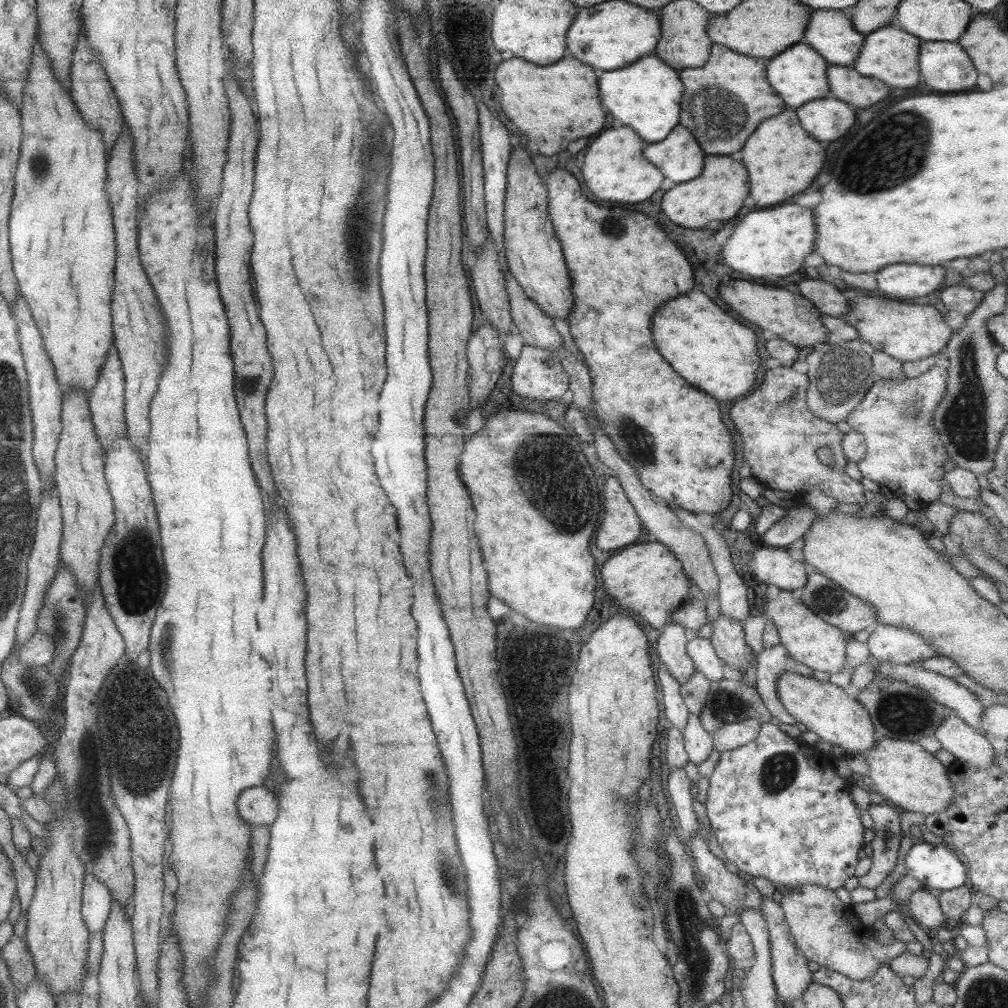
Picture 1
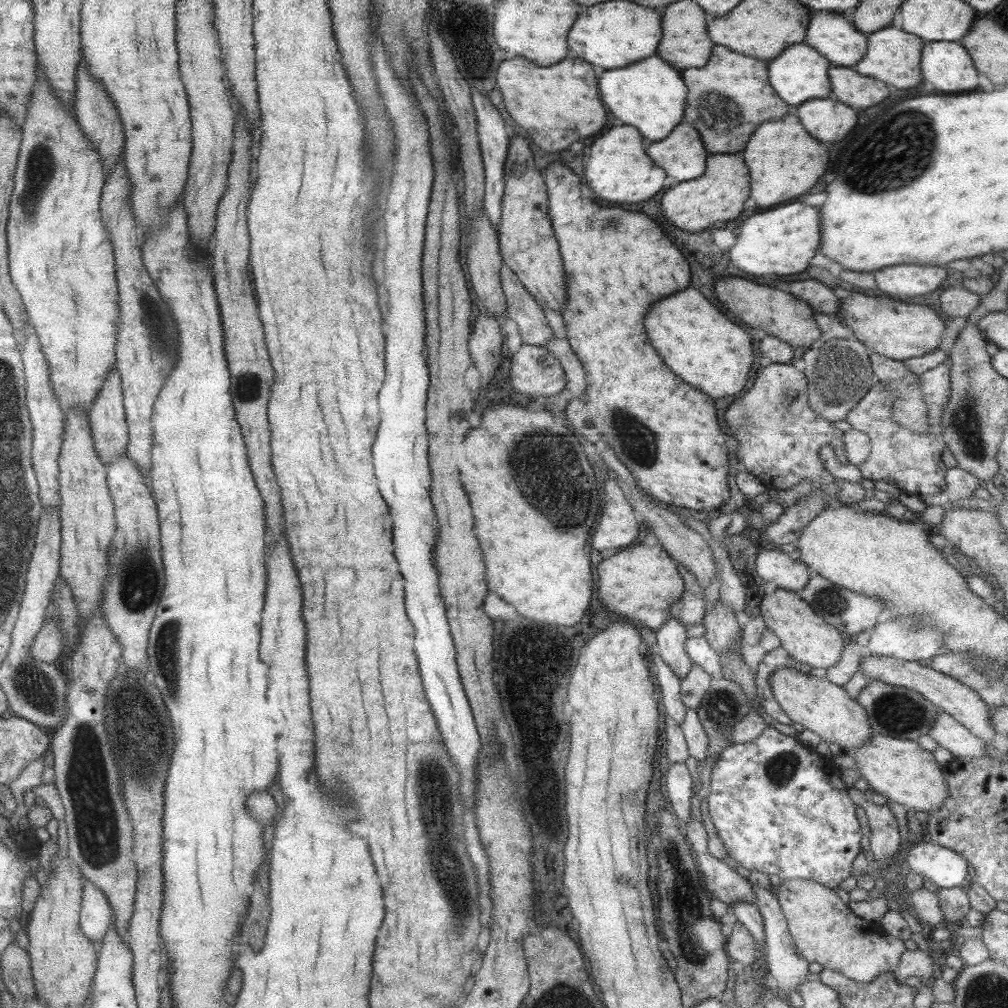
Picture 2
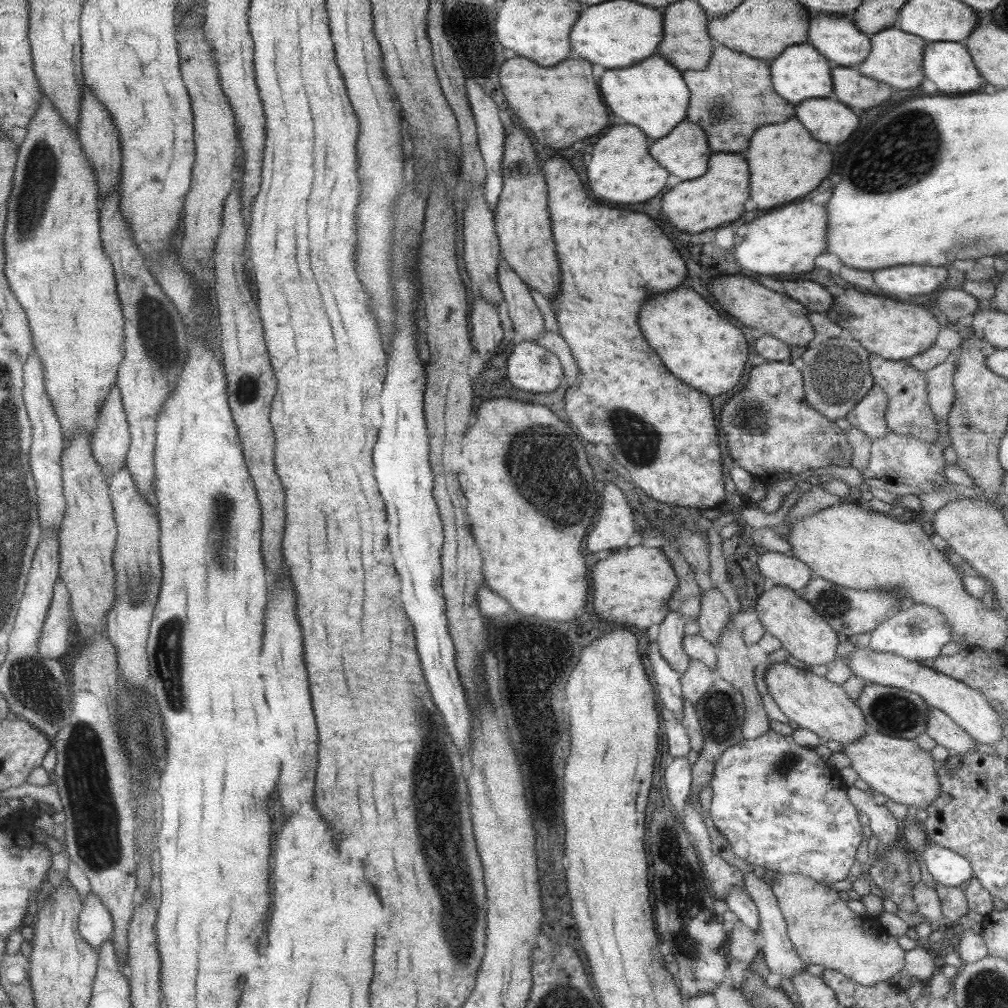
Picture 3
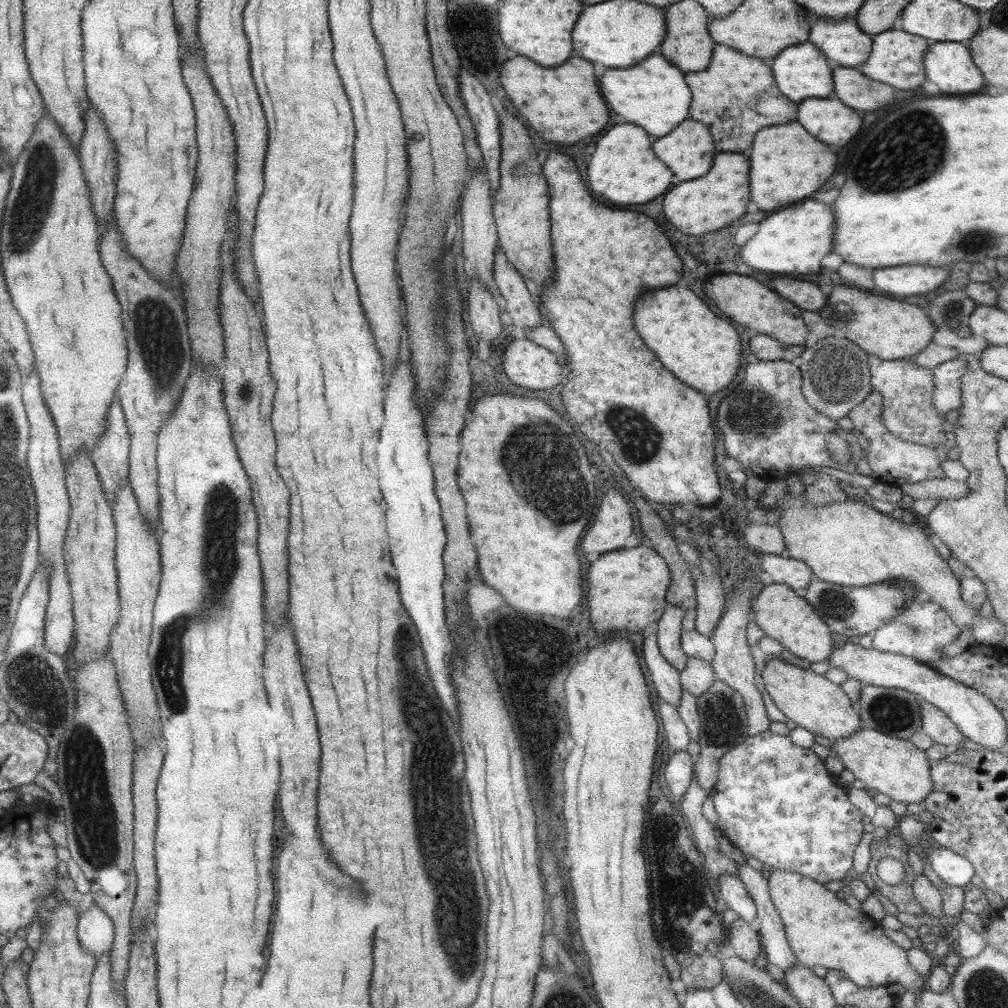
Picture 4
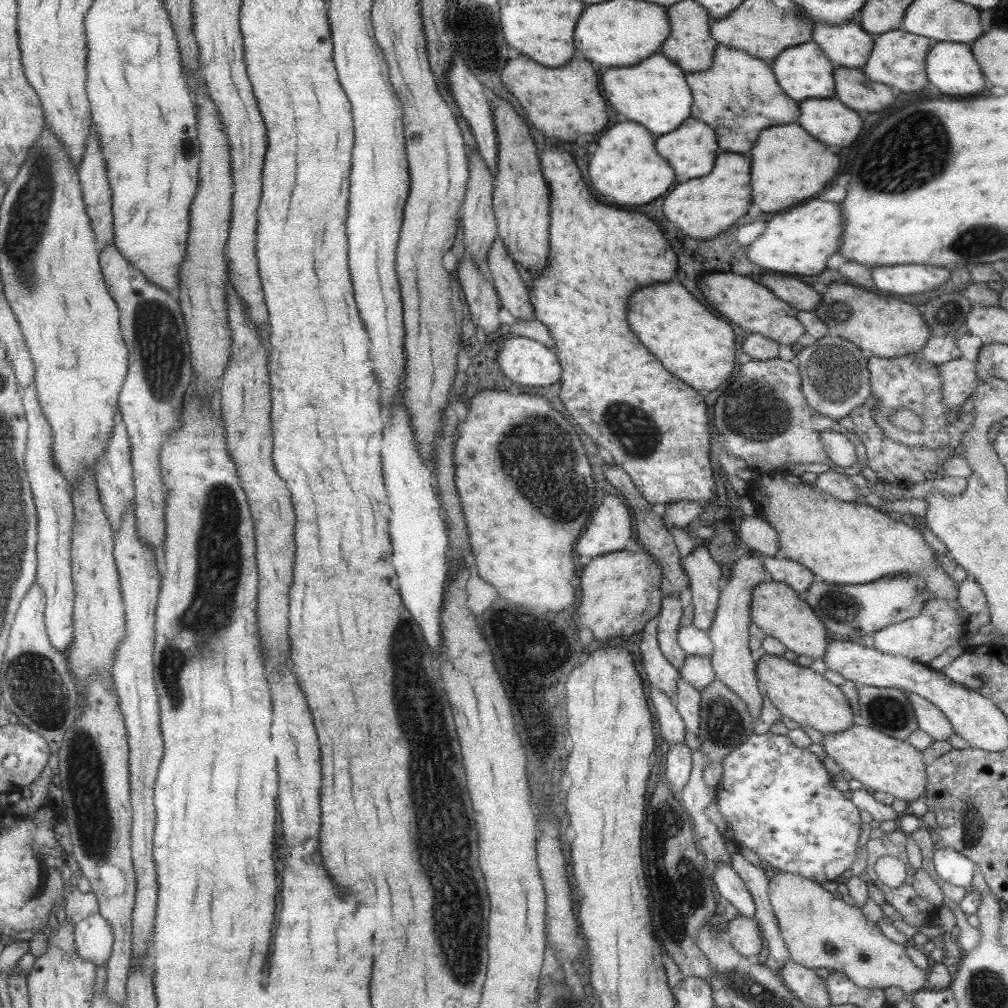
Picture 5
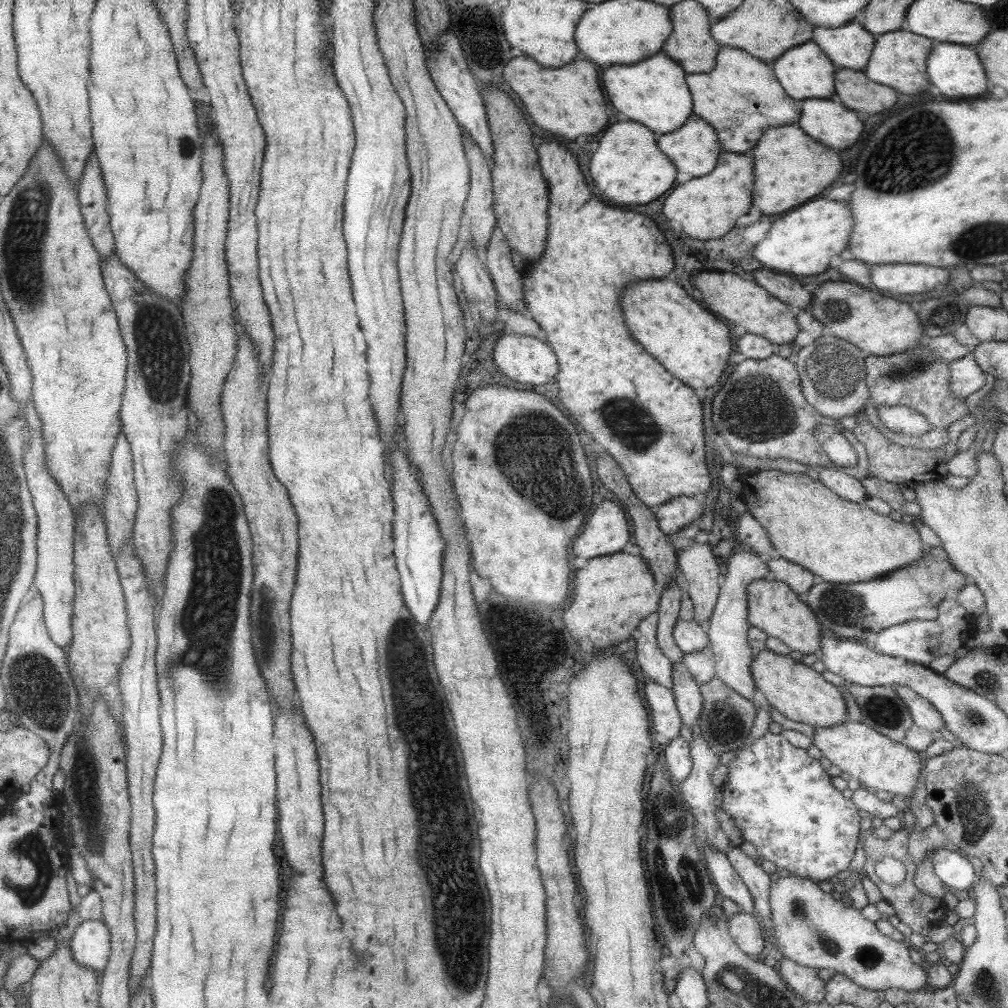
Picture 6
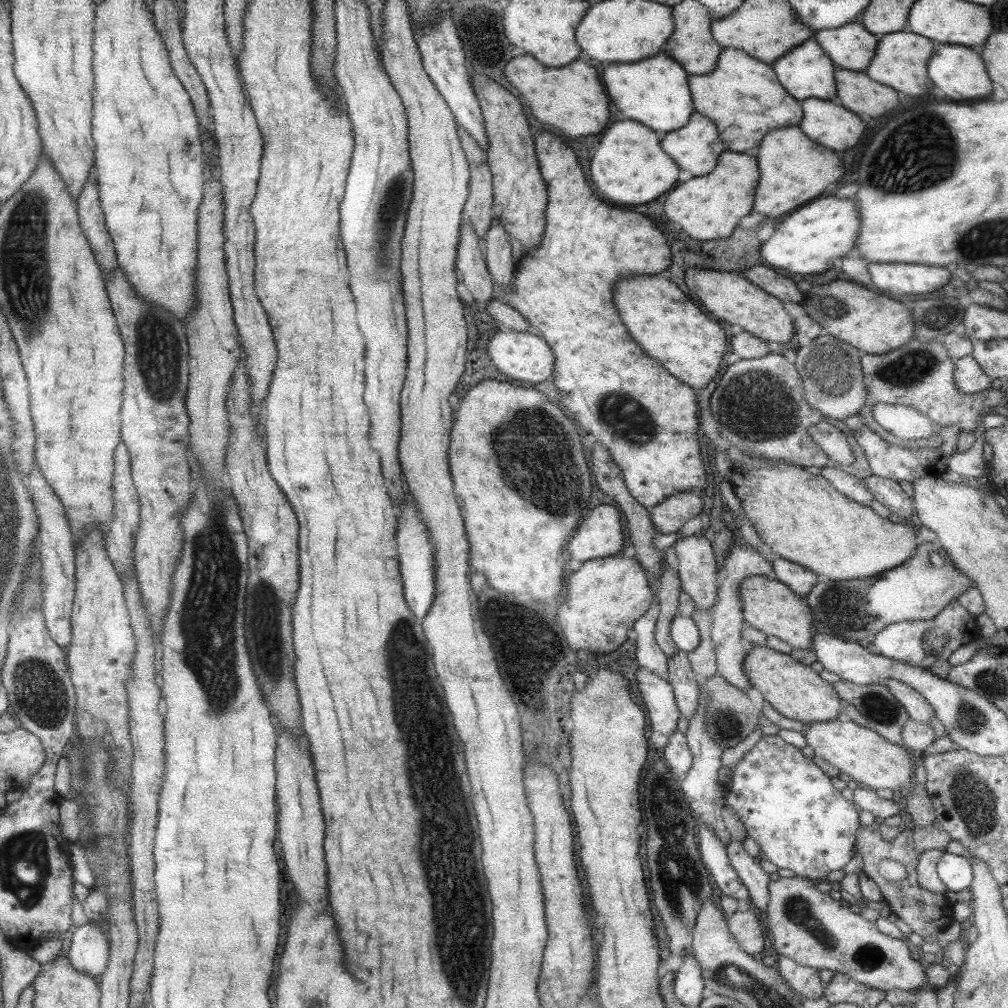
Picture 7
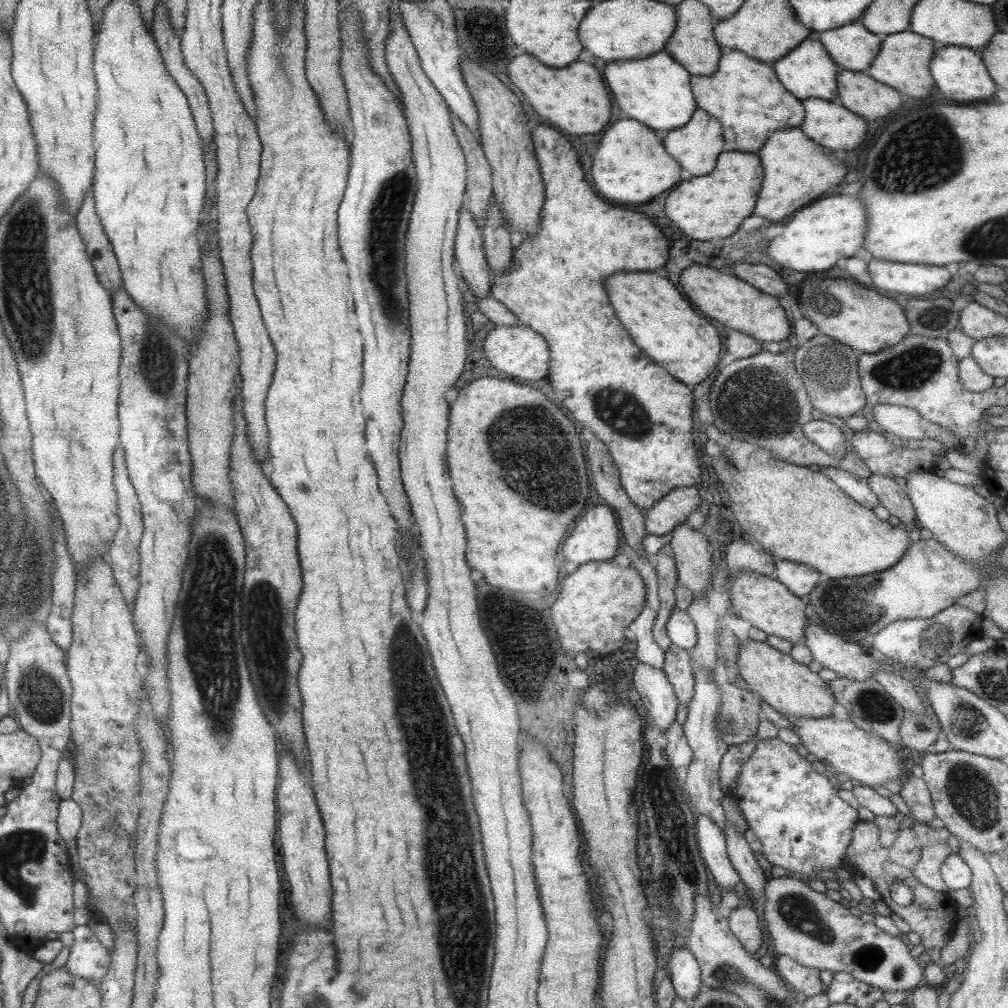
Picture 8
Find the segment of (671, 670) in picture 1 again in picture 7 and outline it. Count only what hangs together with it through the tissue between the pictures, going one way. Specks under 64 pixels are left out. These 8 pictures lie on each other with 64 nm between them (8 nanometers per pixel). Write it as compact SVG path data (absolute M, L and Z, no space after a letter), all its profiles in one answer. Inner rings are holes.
M669 564L663 565L659 575L659 590L655 592L659 612L654 626L654 639L667 658L671 658L678 649L669 636L669 625L678 612L679 592L681 586L676 571Z

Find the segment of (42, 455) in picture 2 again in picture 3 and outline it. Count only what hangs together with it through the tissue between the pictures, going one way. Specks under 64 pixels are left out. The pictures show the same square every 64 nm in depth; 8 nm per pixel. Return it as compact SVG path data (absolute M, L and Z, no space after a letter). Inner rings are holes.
M35 352L22 363L23 402L32 428L32 441L28 454L28 465L34 480L37 497L37 515L40 529L49 529L59 533L59 524L63 520L66 502L63 496L62 468L60 463L61 453L64 449L63 433L49 397L43 394L45 387L41 363Z

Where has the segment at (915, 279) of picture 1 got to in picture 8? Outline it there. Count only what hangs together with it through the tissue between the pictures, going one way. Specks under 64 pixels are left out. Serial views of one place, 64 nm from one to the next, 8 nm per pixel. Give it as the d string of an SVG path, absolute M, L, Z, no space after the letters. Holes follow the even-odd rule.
M869 260L869 274L877 288L897 294L929 294L949 282L949 271L941 266Z

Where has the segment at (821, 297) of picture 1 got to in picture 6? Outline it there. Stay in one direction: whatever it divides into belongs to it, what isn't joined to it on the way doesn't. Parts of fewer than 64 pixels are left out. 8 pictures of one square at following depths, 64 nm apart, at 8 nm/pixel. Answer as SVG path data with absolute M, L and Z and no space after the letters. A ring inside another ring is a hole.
M761 268L761 270L751 272L750 275L751 280L785 304L803 310L811 300L812 294L803 289L803 286L790 274Z

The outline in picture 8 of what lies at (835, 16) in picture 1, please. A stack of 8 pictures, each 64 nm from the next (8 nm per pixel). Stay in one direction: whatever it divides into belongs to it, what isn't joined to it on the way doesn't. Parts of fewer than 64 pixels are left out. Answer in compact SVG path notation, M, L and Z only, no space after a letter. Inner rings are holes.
M859 21L819 34L819 42L825 46L831 60L853 72L867 70L879 52L882 42L879 38L882 37L869 33Z

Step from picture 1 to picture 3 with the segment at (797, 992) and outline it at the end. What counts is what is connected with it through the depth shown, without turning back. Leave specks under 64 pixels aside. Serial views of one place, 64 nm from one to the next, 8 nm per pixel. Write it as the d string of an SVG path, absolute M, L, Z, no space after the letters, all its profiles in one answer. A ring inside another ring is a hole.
M751 871L742 874L742 883L744 890L751 897L751 900L755 903L756 909L758 910L758 938L760 941L760 949L763 952L768 969L770 972L790 979L793 975L803 971L806 965L798 957L792 942L789 940L788 934L786 933L786 922L777 906L775 895L772 893L767 879L755 876Z

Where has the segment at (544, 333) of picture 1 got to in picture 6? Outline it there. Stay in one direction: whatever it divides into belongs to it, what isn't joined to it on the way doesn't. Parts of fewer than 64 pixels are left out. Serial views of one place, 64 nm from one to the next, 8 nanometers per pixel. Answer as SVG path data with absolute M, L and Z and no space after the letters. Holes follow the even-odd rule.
M495 226L481 258L493 281L499 303L513 310L525 312L526 308L522 305L520 273L511 263L511 252L501 229Z

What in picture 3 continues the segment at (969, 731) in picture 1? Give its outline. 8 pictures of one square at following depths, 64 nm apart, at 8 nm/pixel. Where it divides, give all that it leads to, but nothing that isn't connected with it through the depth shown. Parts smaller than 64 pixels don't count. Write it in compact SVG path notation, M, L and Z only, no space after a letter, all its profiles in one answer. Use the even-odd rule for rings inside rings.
M929 707L927 724L924 732L929 735L936 744L944 746L950 753L973 752L973 744L977 743L962 729L957 726L944 712Z

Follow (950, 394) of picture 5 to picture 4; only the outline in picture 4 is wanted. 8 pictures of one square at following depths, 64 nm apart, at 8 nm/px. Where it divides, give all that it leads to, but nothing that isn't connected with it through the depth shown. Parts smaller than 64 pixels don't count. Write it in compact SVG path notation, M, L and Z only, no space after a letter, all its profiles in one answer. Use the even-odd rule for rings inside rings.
M957 355L932 368L932 404L941 416L960 407L960 378L967 367L966 360Z

